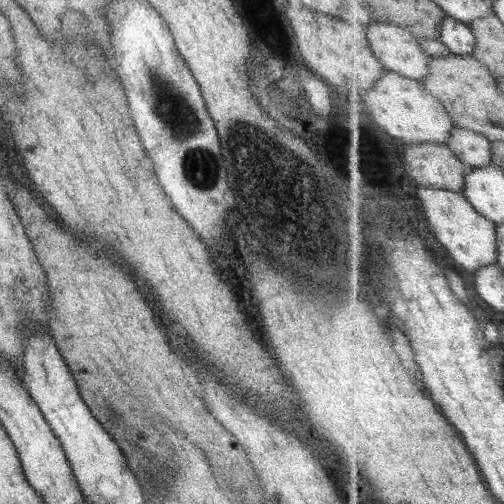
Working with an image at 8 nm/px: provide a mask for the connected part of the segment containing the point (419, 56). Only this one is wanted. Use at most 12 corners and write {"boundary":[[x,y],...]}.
{"boundary":[[367,27],[387,70],[418,81],[431,58],[409,29]]}

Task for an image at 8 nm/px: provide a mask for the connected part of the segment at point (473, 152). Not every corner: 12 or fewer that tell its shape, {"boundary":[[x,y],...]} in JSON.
{"boundary":[[455,127],[447,145],[466,165],[493,163],[493,141]]}

